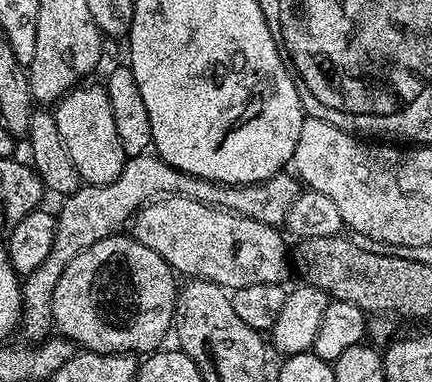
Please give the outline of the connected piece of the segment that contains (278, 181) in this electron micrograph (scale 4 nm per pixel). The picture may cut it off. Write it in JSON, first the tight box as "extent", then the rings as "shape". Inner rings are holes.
{"extent":[21,152,301,343],"shape":[[[150,152],[136,157],[127,157],[123,163],[121,175],[108,185],[80,184],[75,193],[62,198],[63,206],[57,209],[55,218],[55,234],[53,235],[53,251],[49,251],[41,267],[37,271],[26,274],[22,278],[23,315],[21,333],[31,343],[46,341],[52,336],[55,320],[53,319],[53,291],[57,287],[57,279],[69,267],[69,263],[82,249],[93,247],[106,237],[116,236],[123,224],[130,222],[144,205],[168,195],[182,195],[200,201],[206,205],[214,205],[216,209],[225,209],[238,217],[248,217],[257,223],[282,226],[289,215],[289,207],[299,198],[301,182],[298,176],[290,172],[280,171],[267,181],[257,185],[219,185],[216,181],[206,181],[200,177],[189,175],[169,163],[165,163],[157,155]]]}

